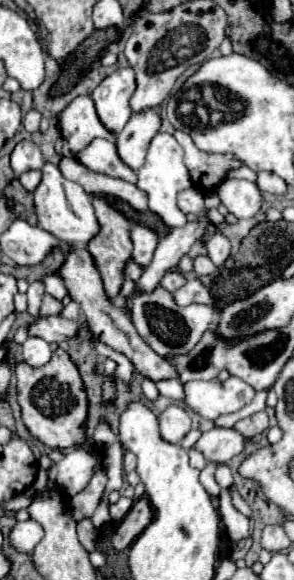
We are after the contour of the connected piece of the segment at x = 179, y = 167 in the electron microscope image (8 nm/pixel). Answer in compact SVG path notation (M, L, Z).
M158 132L152 142L150 142L150 148L148 148L148 156L146 156L146 162L144 166L136 172L138 176L138 188L144 190L148 194L148 200L150 200L150 210L160 214L162 220L174 228L174 226L184 226L186 222L186 216L180 212L180 208L176 206L176 196L180 190L186 190L186 188L192 188L192 178L188 174L188 168L184 166L182 162L182 146L176 142L176 138L172 134L164 134L164 132Z

